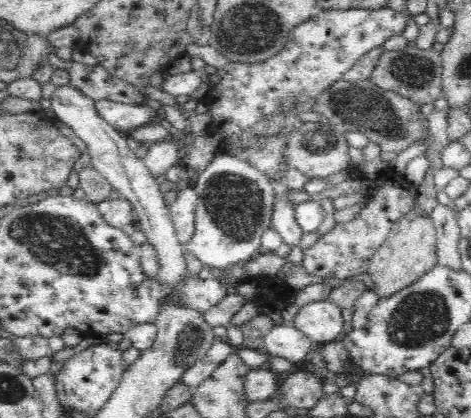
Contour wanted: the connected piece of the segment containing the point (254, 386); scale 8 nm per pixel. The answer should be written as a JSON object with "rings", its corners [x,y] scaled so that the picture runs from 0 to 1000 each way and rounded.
{"rings":[[[569,878],[529,885],[518,902],[520,945],[529,962],[552,962],[590,940],[599,900]]]}

